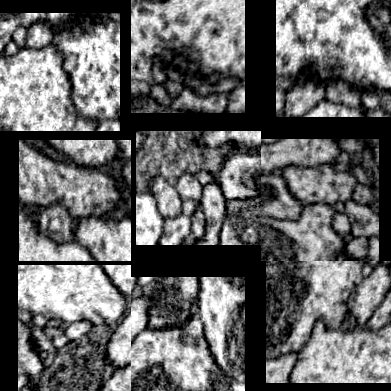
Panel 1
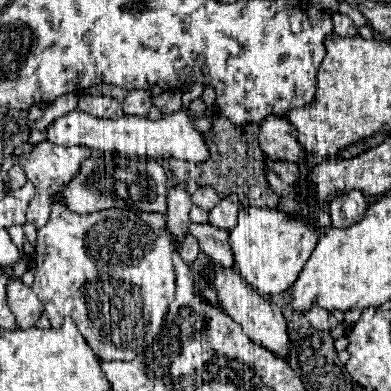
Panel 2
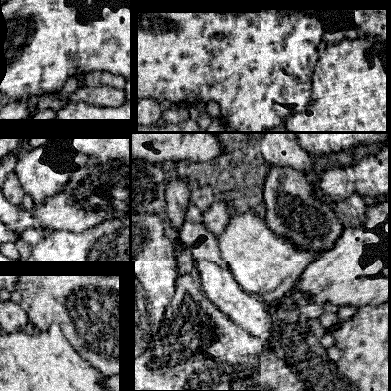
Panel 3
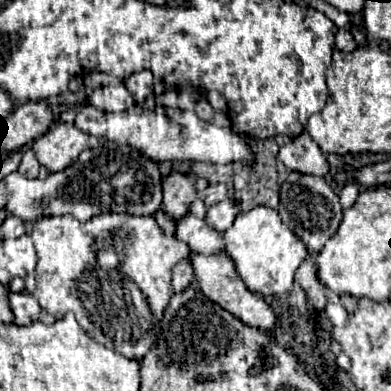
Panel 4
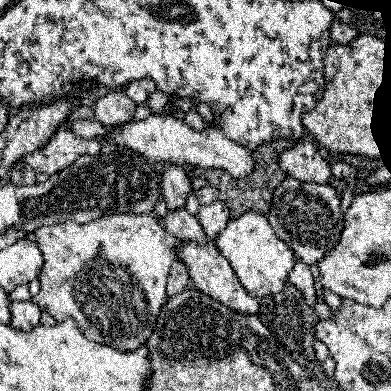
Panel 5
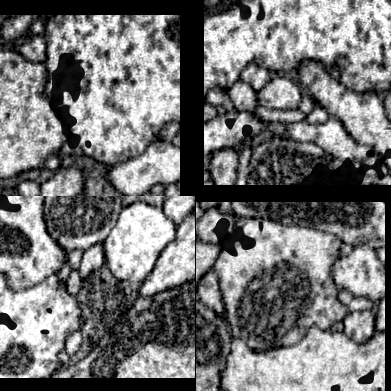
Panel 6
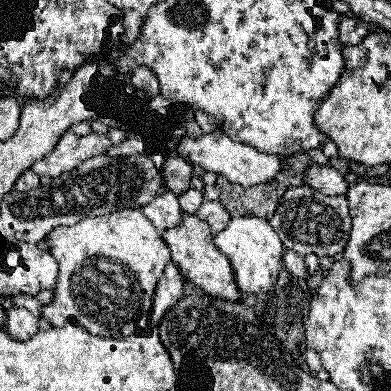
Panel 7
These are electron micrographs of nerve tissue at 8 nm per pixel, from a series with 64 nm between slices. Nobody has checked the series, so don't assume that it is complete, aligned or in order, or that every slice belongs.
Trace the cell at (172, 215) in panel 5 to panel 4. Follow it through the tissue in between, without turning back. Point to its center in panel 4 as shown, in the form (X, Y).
(203, 240)

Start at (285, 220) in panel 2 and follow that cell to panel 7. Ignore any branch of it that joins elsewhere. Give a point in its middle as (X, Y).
(257, 253)

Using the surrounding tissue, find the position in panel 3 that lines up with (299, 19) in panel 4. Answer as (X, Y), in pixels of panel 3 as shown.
(282, 22)

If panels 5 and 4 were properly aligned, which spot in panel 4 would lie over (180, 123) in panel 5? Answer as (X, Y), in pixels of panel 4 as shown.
(187, 117)

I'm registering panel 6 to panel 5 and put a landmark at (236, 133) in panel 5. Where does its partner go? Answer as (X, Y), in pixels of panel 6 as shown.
(138, 147)

